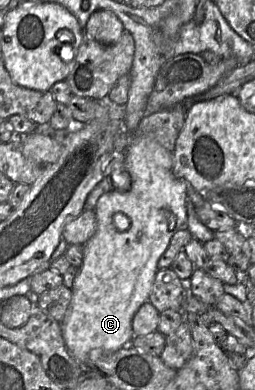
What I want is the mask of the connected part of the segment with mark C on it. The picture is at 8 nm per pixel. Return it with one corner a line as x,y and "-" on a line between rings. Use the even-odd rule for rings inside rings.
138,137
126,149
124,168
130,176
130,188
127,191
113,189
99,198
94,209
96,232
84,244
84,260
61,323
63,338
71,356
84,367
92,367
92,363
106,353
131,344
134,338
132,320
141,305
148,301
158,271
157,263
172,236
188,228
187,183
174,174
173,152
152,138

